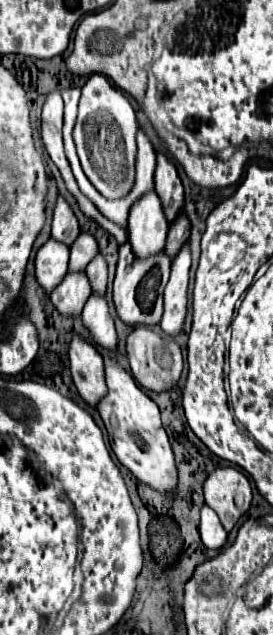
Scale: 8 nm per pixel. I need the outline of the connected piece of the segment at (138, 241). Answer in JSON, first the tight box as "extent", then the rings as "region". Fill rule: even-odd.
{"extent":[128,192,168,258],"region":[[[148,192],[130,208],[128,232],[130,246],[140,258],[150,258],[150,254],[160,254],[166,244],[168,222],[162,212],[162,204],[156,192]]]}

